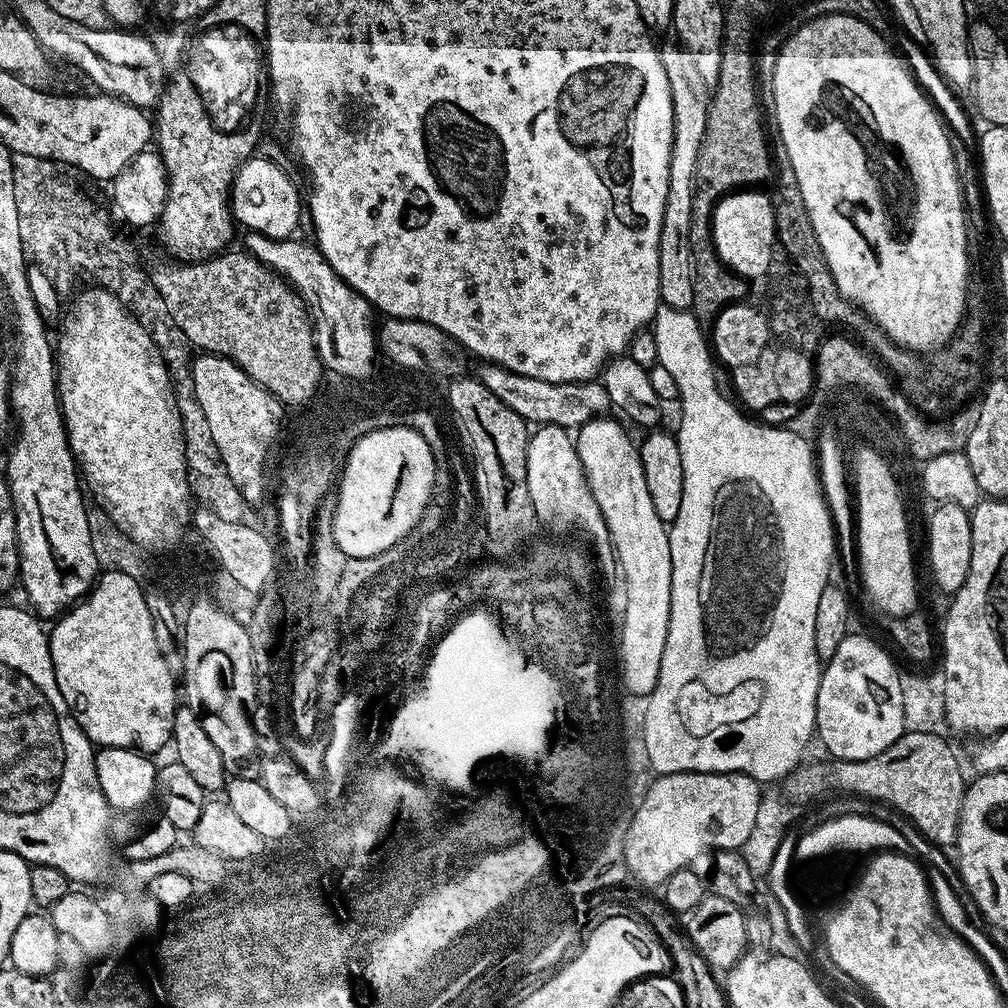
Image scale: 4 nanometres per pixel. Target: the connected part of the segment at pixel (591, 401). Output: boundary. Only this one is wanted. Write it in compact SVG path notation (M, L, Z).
M487 362L479 365L481 368L474 372L475 379L481 380L486 386L486 390L490 390L490 394L494 394L502 402L506 402L506 406L510 406L510 410L514 410L514 414L518 414L529 425L539 426L541 424L553 424L559 428L567 428L569 430L578 430L587 420L595 420L605 415L604 411L609 411L608 395L604 389L603 383L596 380L579 380L578 382L542 382L542 378L526 378L522 374L514 374L508 372L502 366L490 364Z

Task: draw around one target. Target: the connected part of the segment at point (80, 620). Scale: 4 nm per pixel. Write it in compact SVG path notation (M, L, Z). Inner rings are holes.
M119 570L101 571L92 591L53 623L56 625L50 628L48 649L58 690L62 690L72 717L93 745L100 748L133 748L135 752L153 754L159 748L169 747L178 707L178 680L158 650L154 622L144 591L141 581L129 574Z

